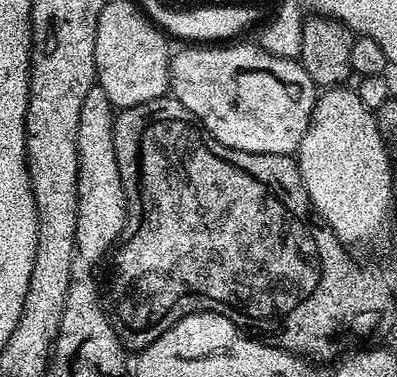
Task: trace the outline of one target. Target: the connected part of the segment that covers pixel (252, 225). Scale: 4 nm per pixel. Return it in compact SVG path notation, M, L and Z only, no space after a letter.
M163 97L153 99L147 103L140 105L132 105L131 107L121 108L114 116L114 148L116 149L116 157L119 163L129 164L129 159L138 159L138 168L135 171L130 169L123 170L122 184L128 193L138 191L138 203L134 201L127 202L126 214L128 216L128 230L121 236L120 242L113 248L112 260L114 264L110 267L110 295L108 291L108 314L110 324L116 329L116 333L122 338L123 344L130 349L141 349L148 346L152 341L156 341L156 337L160 337L168 329L172 329L172 325L176 325L176 321L180 321L184 315L198 315L201 311L211 311L212 313L220 313L224 317L228 317L228 321L232 321L235 327L243 332L249 333L254 327L254 323L258 319L274 319L274 311L290 311L290 303L298 303L298 295L306 295L306 287L314 287L314 239L306 239L306 222L312 218L312 208L310 206L310 198L304 189L304 181L300 177L300 169L298 168L298 160L293 154L291 155L273 155L272 153L252 153L242 152L240 149L229 148L228 145L222 145L207 132L202 124L198 122L197 117L181 104L180 100L173 97Z

